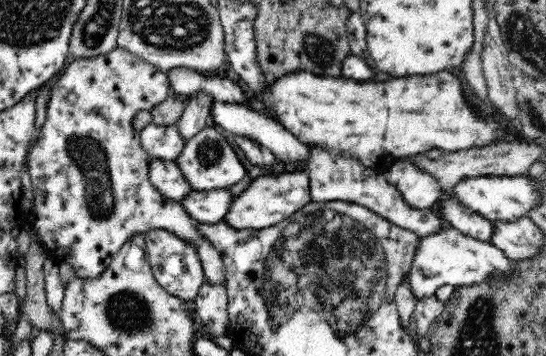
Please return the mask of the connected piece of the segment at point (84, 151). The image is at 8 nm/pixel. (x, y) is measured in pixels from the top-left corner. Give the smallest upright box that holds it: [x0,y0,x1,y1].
[28,46,226,285]

